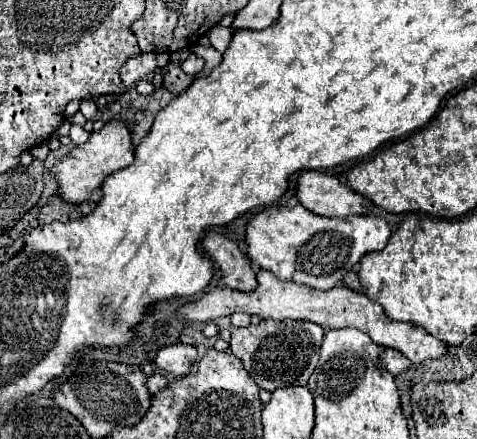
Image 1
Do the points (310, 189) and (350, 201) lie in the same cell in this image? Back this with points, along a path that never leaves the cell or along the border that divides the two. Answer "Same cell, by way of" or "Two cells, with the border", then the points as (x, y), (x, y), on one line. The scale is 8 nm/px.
Same cell, by way of (310, 192)

